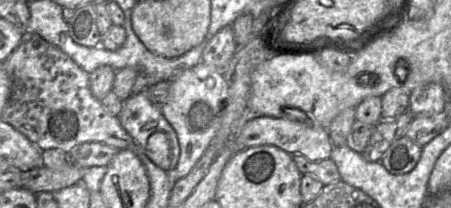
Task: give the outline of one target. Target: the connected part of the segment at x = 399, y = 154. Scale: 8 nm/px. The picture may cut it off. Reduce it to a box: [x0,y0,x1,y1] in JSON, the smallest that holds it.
[380,136,422,174]

